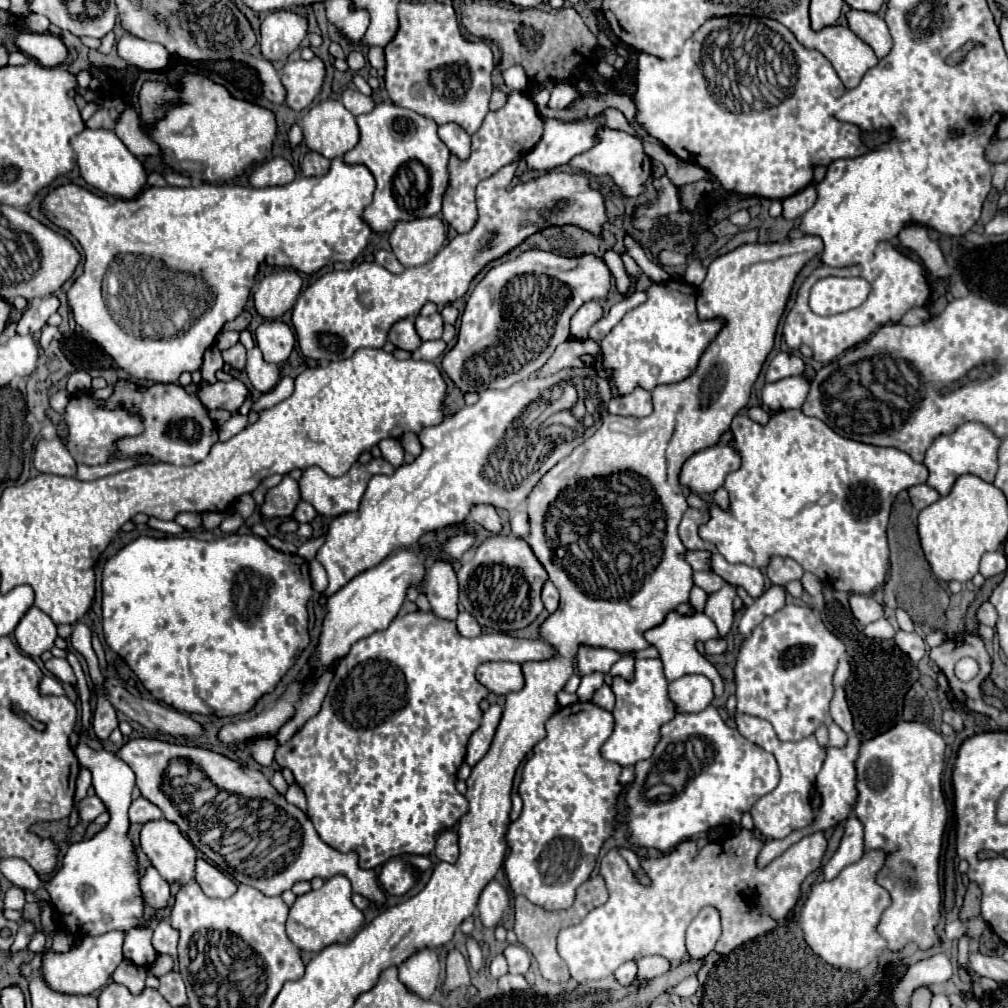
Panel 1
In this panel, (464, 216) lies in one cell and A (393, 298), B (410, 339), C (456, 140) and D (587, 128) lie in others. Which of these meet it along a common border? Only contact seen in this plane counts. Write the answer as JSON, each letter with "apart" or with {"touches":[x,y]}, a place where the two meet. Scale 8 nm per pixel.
{"A":{"touches":[475,190]},"B":"apart","C":{"touches":[469,152]},"D":{"touches":[538,139]}}

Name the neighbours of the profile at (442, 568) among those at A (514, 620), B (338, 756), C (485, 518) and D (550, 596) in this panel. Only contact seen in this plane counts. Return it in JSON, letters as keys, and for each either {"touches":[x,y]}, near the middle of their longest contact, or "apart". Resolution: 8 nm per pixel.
{"A":{"touches":[458,584]},"B":{"touches":[441,617]},"C":"apart","D":"apart"}

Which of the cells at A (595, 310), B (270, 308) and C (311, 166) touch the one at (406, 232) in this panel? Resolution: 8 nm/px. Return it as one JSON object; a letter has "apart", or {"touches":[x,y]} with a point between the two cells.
{"A":"apart","B":"apart","C":"apart"}

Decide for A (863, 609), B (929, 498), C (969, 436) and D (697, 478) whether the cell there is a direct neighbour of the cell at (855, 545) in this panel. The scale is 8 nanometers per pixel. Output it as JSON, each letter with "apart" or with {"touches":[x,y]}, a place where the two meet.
{"A":{"touches":[860,593]},"B":{"touches":[915,485]},"C":{"touches":[927,471]},"D":{"touches":[738,454]}}

